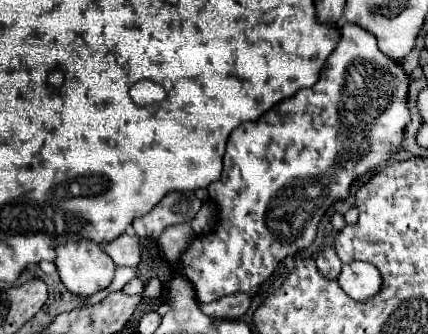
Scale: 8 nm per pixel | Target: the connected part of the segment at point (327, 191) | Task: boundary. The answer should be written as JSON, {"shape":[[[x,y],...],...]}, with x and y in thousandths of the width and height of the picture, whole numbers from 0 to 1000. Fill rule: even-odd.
{"shape":[[[806,69],[801,87],[797,87],[797,123],[787,135],[787,147],[769,165],[750,225],[745,225],[745,243],[727,260],[727,266],[703,266],[689,290],[680,296],[666,296],[661,308],[643,314],[633,332],[624,332],[605,362],[596,368],[568,368],[563,380],[554,380],[535,422],[530,422],[530,458],[521,476],[521,524],[488,554],[488,596],[507,614],[507,680],[502,692],[493,698],[479,698],[479,704],[460,704],[451,716],[451,728],[437,740],[437,751],[428,757],[428,787],[418,793],[418,811],[428,805],[428,823],[451,841],[451,853],[460,859],[460,895],[470,907],[493,907],[493,901],[507,901],[526,883],[544,883],[544,877],[577,877],[586,889],[600,883],[605,871],[605,853],[619,847],[633,817],[643,811],[647,787],[717,746],[731,722],[736,722],[736,698],[741,698],[741,674],[750,662],[750,650],[764,638],[764,626],[783,608],[783,602],[797,602],[797,596],[815,596],[815,566],[825,554],[829,536],[848,530],[857,512],[904,488],[923,458],[942,452],[942,404],[946,404],[946,380],[951,368],[960,368],[960,344],[956,338],[956,320],[951,320],[951,272],[956,272],[956,231],[951,219],[942,213],[937,189],[932,183],[914,183],[914,171],[904,171],[886,141],[881,141],[881,123],[876,123],[876,105],[871,99],[857,99],[853,87],[843,87],[839,75],[820,75],[820,69]],[[806,368],[825,374],[825,380],[839,380],[853,398],[857,410],[857,446],[853,440],[825,440],[825,416],[806,404]]]}

